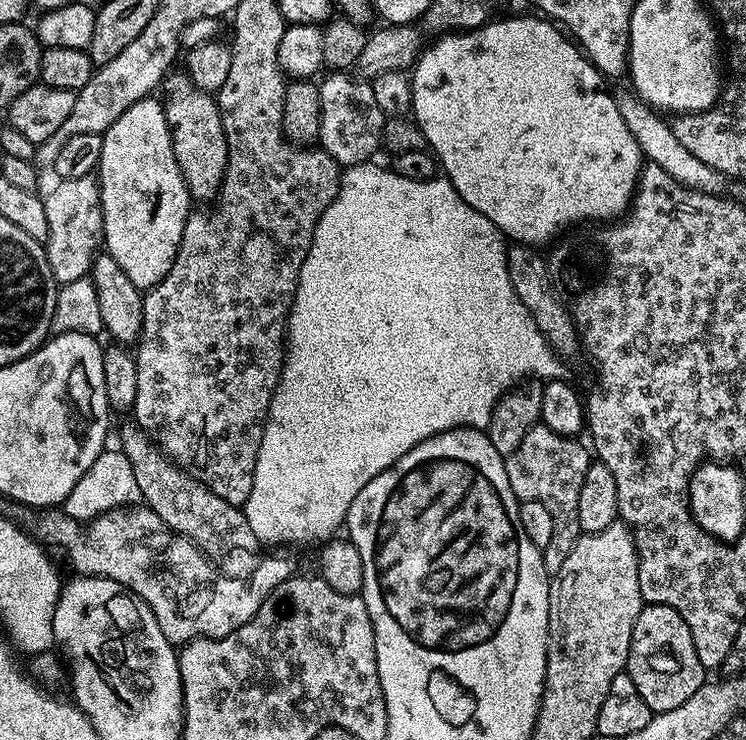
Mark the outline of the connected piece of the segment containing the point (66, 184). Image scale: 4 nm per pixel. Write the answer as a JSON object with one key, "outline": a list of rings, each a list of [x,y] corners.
{"outline":[[[95,175],[57,179],[55,183],[44,196],[48,222],[48,239],[44,249],[50,270],[56,275],[57,285],[63,286],[83,280],[91,273],[92,264],[102,248],[104,219],[100,204],[100,181]]]}

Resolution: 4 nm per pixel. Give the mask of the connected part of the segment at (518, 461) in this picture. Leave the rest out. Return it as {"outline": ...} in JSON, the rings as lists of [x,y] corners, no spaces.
{"outline":[[[541,422],[533,426],[530,434],[522,438],[518,450],[514,450],[514,454],[506,457],[504,462],[506,478],[510,478],[510,490],[514,490],[516,497],[521,501],[542,502],[542,506],[546,506],[554,518],[554,534],[542,549],[544,565],[549,574],[559,572],[562,562],[566,562],[570,550],[574,550],[582,535],[578,522],[578,490],[582,490],[582,478],[586,478],[590,452],[580,442],[570,436],[554,434],[554,430]]]}

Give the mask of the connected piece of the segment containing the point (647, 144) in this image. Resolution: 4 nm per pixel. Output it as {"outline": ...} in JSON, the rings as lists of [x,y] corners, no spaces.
{"outline":[[[628,90],[625,92],[617,91],[615,97],[619,113],[623,121],[626,122],[626,128],[630,130],[632,139],[638,142],[640,151],[649,163],[662,167],[662,170],[666,170],[679,184],[686,185],[688,188],[714,194],[725,191],[724,186],[728,184],[727,177],[704,162],[698,161],[698,158],[695,158],[690,150],[686,150],[678,143],[671,125],[659,111],[649,107],[635,93]]]}

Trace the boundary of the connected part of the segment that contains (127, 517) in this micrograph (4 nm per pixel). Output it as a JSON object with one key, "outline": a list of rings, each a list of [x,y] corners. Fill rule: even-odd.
{"outline":[[[132,506],[129,508],[115,508],[113,512],[104,512],[95,520],[85,526],[81,521],[72,520],[64,510],[44,510],[39,513],[40,516],[36,520],[35,535],[38,537],[45,549],[51,550],[57,557],[64,556],[64,560],[73,568],[73,573],[81,576],[105,576],[114,582],[118,582],[128,591],[133,592],[138,599],[146,602],[146,606],[150,606],[150,610],[156,616],[158,626],[162,630],[162,634],[166,634],[166,638],[173,646],[183,646],[189,644],[191,640],[221,640],[223,636],[234,634],[234,630],[238,630],[242,626],[246,626],[246,622],[250,622],[250,618],[254,618],[254,614],[258,614],[258,610],[262,606],[262,602],[270,595],[278,586],[282,586],[282,582],[286,582],[294,574],[292,564],[284,556],[268,556],[252,573],[248,576],[248,584],[244,580],[239,580],[236,576],[223,576],[218,569],[215,568],[213,561],[205,556],[187,536],[180,536],[172,528],[166,526],[166,522],[162,522],[162,518],[158,518],[158,514],[154,514],[146,506]]]}

